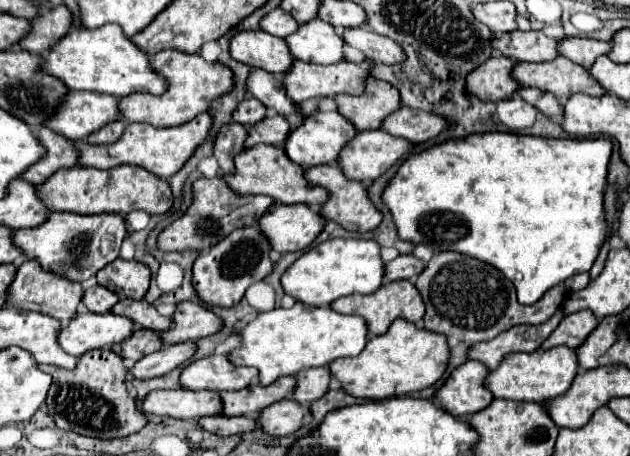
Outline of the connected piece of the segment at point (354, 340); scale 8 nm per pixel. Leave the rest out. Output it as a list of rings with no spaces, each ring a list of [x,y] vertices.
[[[296,303],[290,309],[276,307],[272,311],[258,313],[246,327],[236,329],[242,337],[242,345],[228,353],[228,359],[236,365],[256,367],[260,385],[274,383],[280,375],[296,375],[302,369],[322,367],[338,357],[354,357],[366,345],[366,323],[356,315],[342,315],[330,307],[308,307]]]

